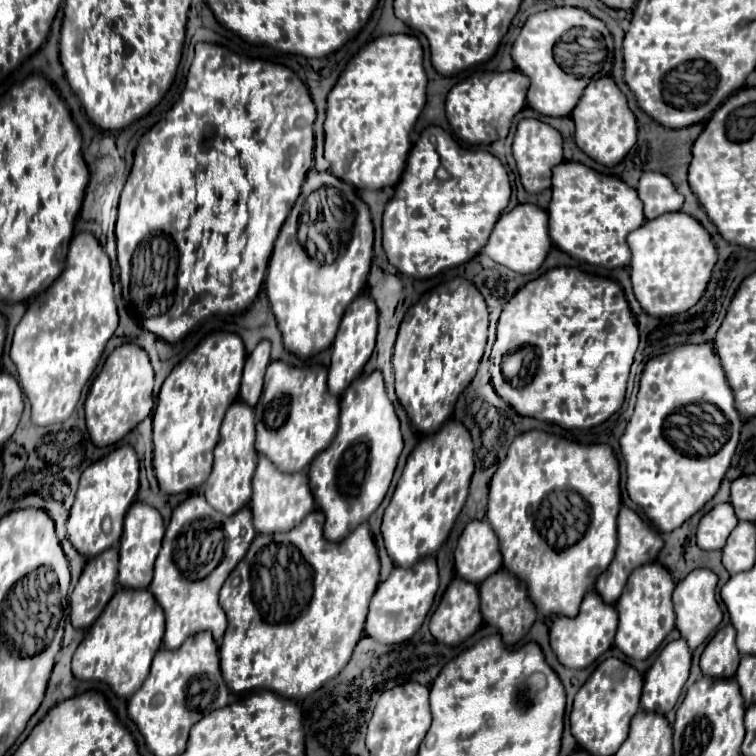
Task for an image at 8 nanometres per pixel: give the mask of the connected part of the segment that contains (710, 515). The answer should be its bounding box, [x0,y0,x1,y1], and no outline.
[696,503,738,551]

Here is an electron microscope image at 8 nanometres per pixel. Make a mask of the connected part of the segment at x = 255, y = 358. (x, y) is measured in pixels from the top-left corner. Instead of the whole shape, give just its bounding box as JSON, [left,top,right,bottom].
[240,341,270,407]

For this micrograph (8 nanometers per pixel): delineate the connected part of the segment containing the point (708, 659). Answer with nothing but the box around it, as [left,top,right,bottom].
[700,625,740,679]

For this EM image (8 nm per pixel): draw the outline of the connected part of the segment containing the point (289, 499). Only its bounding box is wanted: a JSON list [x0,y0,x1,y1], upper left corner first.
[250,455,314,533]

